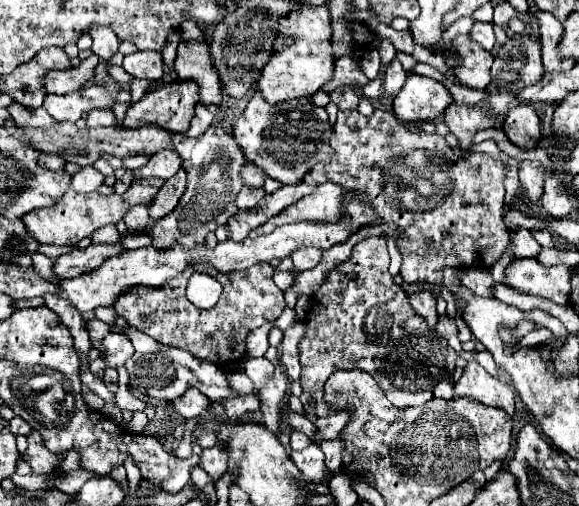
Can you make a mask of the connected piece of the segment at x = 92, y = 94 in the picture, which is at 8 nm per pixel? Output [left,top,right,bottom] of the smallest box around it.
[43,86,113,122]

